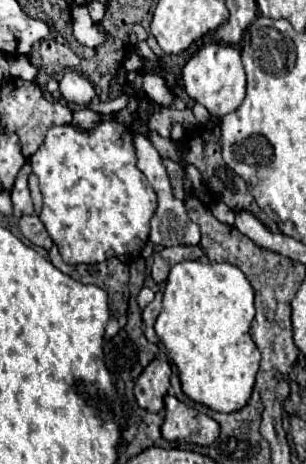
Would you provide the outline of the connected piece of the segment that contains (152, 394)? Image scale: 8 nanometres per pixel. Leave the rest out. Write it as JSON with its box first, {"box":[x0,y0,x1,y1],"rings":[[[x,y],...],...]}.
{"box":[134,360,170,412],"rings":[[[152,360],[138,376],[134,396],[140,408],[148,412],[160,412],[164,408],[164,396],[170,388],[170,364],[166,360]]]}

